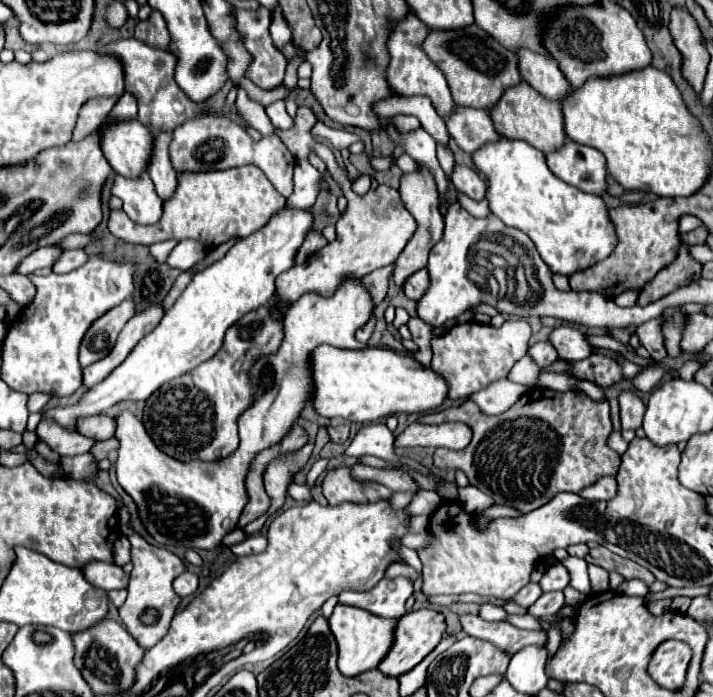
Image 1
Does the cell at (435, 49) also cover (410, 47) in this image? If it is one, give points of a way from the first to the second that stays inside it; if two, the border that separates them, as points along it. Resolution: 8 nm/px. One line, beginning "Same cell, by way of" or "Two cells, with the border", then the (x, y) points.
Two cells, with the border (429, 28), (428, 35), (426, 35), (422, 43), (424, 53), (444, 74), (452, 99), (457, 106)

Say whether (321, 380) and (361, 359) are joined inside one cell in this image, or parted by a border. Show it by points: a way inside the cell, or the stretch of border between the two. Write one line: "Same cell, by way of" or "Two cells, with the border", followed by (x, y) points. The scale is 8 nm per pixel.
Same cell, by way of (347, 366)

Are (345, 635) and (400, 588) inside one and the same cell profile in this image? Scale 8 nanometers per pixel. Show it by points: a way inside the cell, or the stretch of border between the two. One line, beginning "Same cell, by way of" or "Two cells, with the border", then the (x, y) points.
Two cells, with the border (339, 602), (344, 605), (364, 608), (366, 611), (370, 611), (372, 615), (377, 615), (384, 619), (397, 620)

